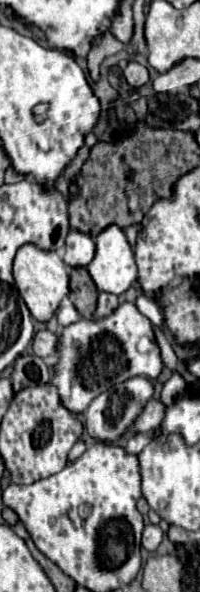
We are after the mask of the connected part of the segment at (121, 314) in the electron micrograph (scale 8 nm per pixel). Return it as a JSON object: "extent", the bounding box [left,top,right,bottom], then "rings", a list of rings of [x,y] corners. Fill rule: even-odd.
{"extent":[53,303,163,413],"rings":[[[121,303],[109,317],[103,317],[99,321],[81,319],[61,333],[61,347],[59,347],[59,361],[55,363],[55,377],[53,383],[57,383],[57,389],[61,391],[61,399],[65,399],[65,407],[73,413],[85,411],[85,407],[101,395],[101,391],[107,391],[109,387],[123,383],[129,377],[141,375],[149,379],[157,379],[163,369],[161,349],[155,347],[149,353],[137,353],[135,345],[139,337],[155,337],[151,321],[139,313],[139,309],[133,303]],[[115,351],[119,351],[119,357],[125,357],[125,365],[119,359],[119,365],[115,369]],[[113,371],[117,375],[113,377]]]}

